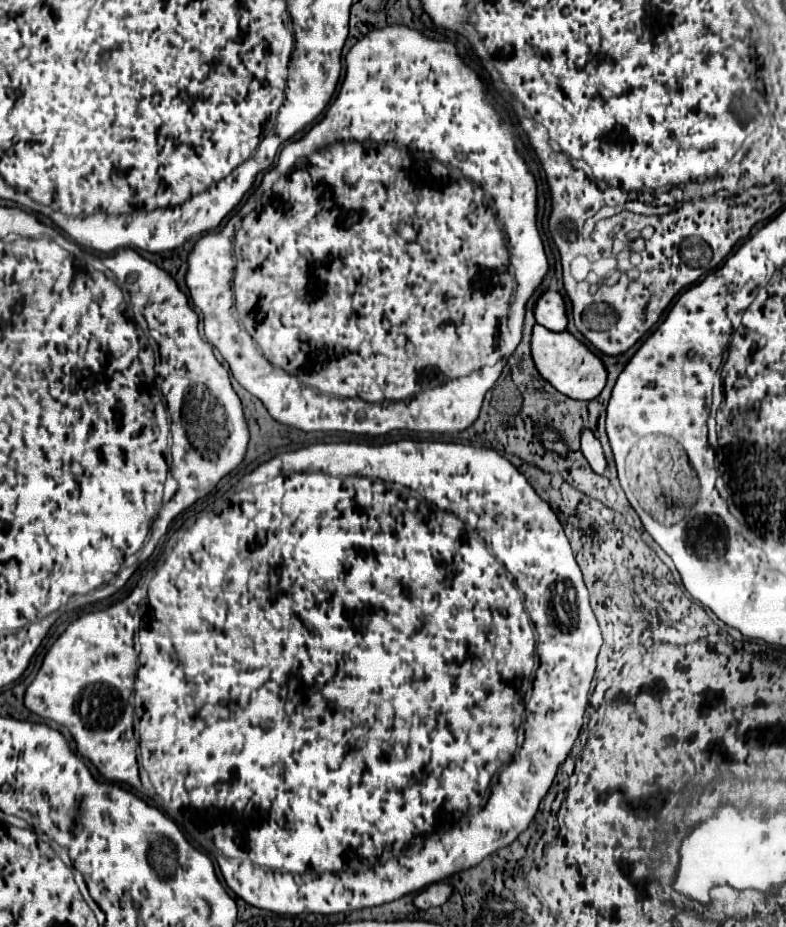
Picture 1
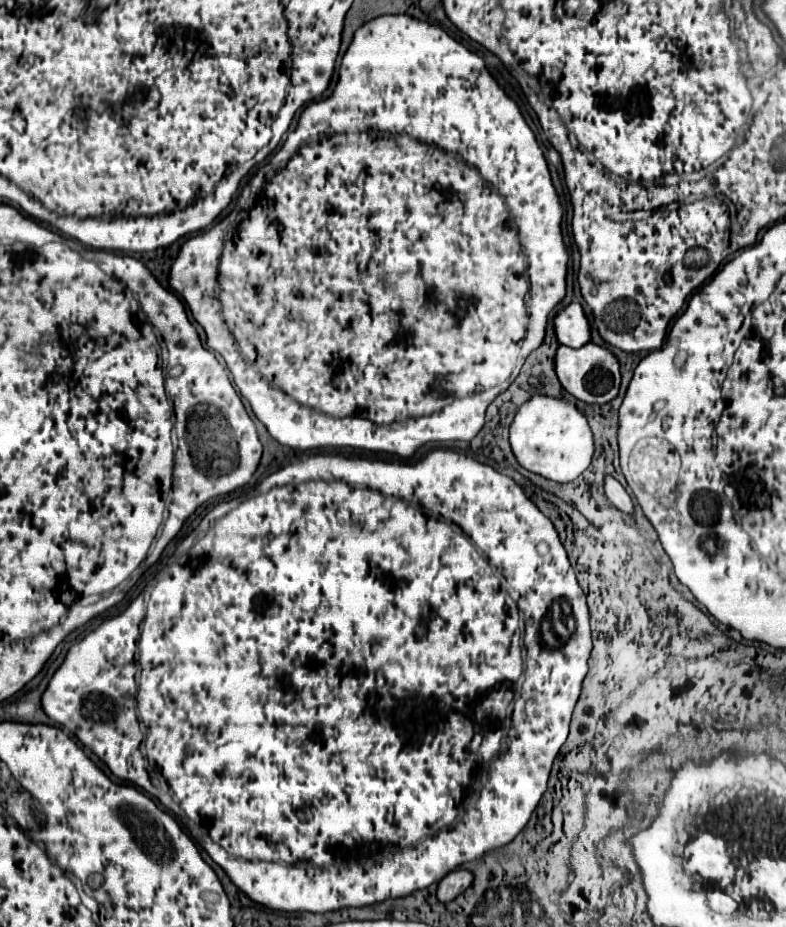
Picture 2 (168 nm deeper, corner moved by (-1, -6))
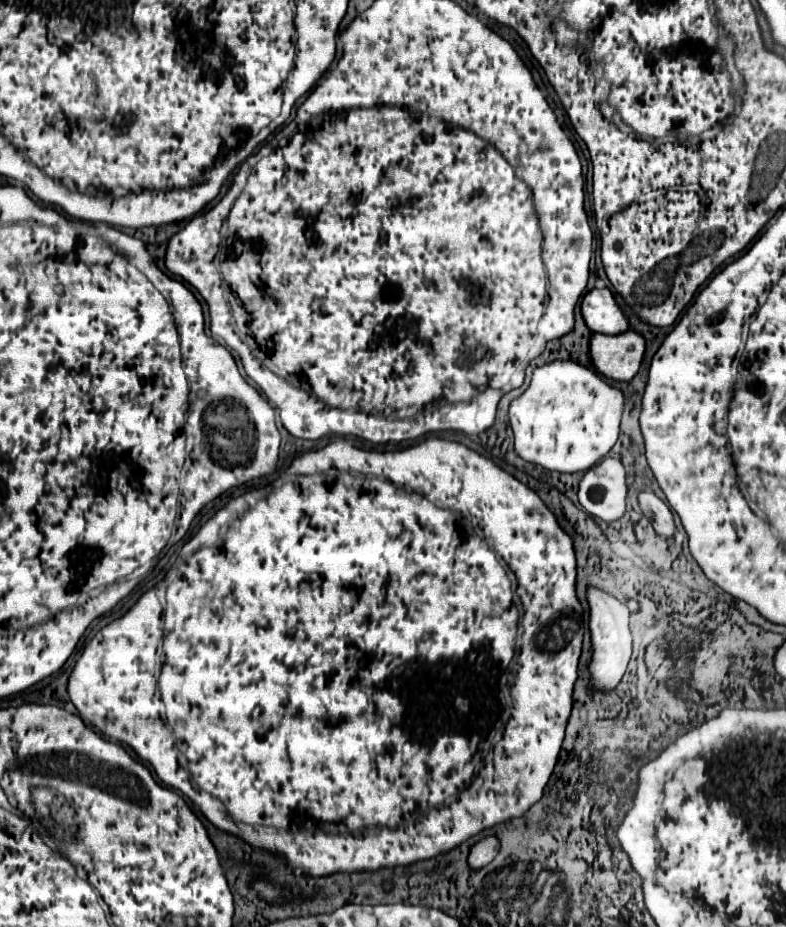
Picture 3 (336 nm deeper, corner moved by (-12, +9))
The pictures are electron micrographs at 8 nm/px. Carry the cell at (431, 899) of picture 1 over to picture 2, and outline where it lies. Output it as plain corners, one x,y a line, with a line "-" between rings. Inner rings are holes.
456,869
456,871
448,873
438,885
438,899
442,903
448,903
448,901
456,899
460,893
464,893
470,887
472,879
474,879
474,875
466,869

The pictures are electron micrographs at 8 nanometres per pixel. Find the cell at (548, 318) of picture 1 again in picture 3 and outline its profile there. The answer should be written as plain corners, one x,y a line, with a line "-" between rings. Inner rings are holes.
593,288
583,296
581,314
591,332
619,334
629,330
629,320
617,306
609,288

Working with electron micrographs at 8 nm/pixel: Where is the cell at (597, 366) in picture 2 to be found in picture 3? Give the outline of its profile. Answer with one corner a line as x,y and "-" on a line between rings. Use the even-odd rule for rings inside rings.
621,332
621,334
591,334
589,338
589,356
591,356
591,364
593,370
609,380
615,382
629,382
643,360
643,352
645,352
645,340
643,336
639,336
637,332

